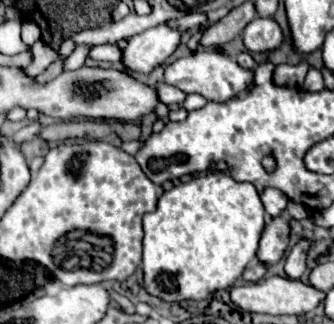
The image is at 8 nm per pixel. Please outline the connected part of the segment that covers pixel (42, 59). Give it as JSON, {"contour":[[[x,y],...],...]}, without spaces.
{"contour":[[[36,42],[36,44],[32,46],[32,54],[34,54],[34,62],[26,68],[26,72],[32,74],[32,76],[42,74],[42,72],[50,66],[50,62],[56,60],[56,50],[52,50],[52,48],[50,48],[48,44],[44,44],[44,42]]]}

